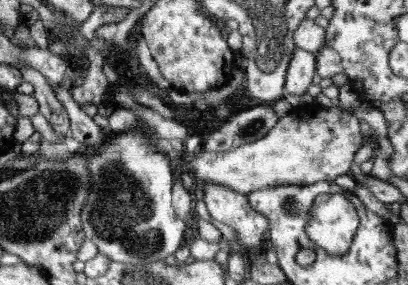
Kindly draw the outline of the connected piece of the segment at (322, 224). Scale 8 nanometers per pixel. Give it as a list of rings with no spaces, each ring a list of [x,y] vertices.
[[[322,194],[317,196],[309,214],[311,219],[305,227],[308,237],[330,255],[342,255],[348,251],[355,231],[359,226],[359,217],[354,204],[343,194]]]

